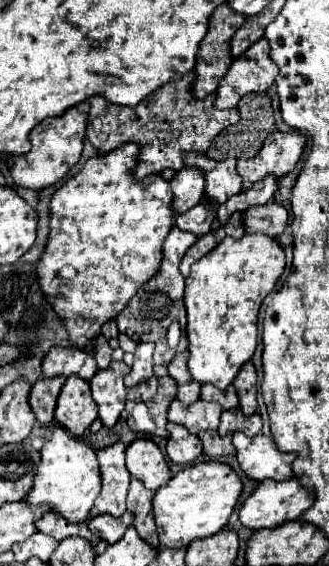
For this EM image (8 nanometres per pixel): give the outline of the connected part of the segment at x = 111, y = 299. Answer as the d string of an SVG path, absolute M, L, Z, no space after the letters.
M135 143L97 155L51 197L49 237L45 251L37 261L37 281L57 317L65 323L67 339L77 347L85 347L87 341L97 337L103 323L115 319L115 315L129 303L129 297L133 297L133 293L157 273L161 265L161 245L175 221L169 181L161 175L149 175L143 181L131 175L137 165L137 155L139 149Z

